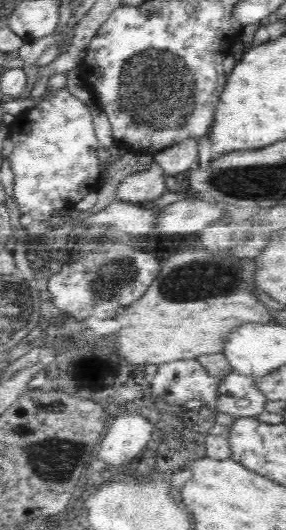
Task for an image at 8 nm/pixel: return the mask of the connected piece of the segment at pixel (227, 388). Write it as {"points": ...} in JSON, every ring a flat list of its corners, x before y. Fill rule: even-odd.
{"points":[[233,371,222,380,222,396,214,407,234,417,257,416,267,411,267,396,256,386,254,378]]}

